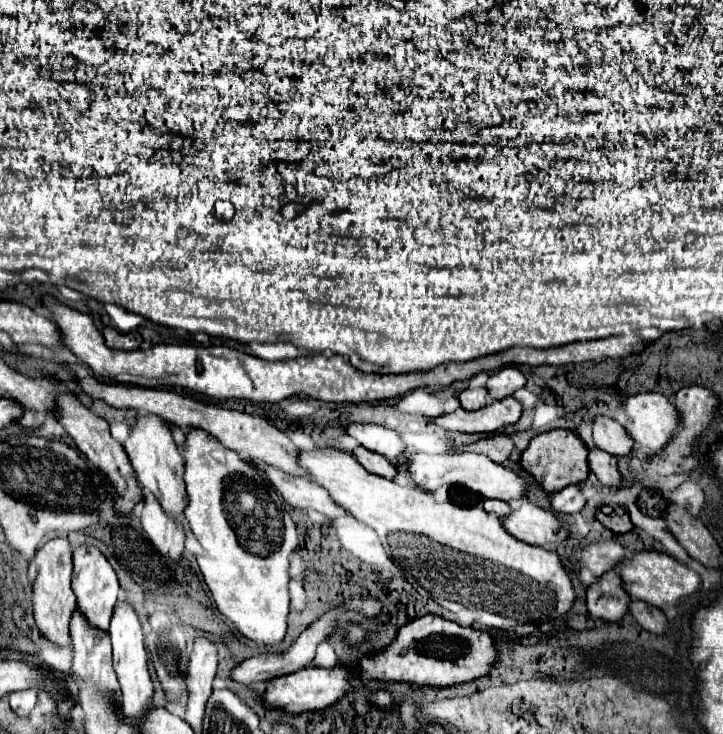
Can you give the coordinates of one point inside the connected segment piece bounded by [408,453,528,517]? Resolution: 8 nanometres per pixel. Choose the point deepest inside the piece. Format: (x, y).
(475, 472)

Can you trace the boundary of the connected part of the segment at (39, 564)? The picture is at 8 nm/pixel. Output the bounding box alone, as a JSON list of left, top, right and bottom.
[30,539,76,647]

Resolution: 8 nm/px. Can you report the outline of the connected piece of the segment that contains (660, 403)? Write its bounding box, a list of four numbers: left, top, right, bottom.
[624,393,680,453]

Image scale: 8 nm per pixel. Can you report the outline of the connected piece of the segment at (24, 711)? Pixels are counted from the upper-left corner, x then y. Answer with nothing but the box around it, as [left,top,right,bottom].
[8,689,38,717]

